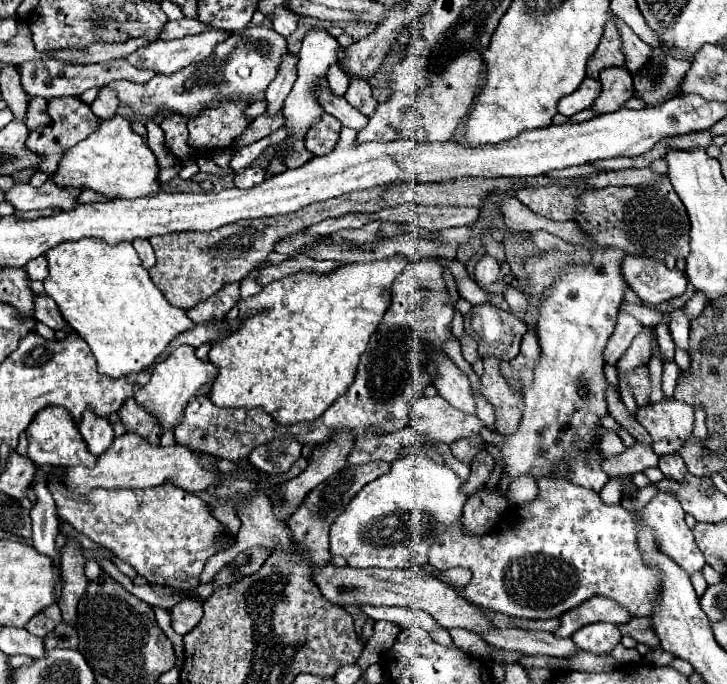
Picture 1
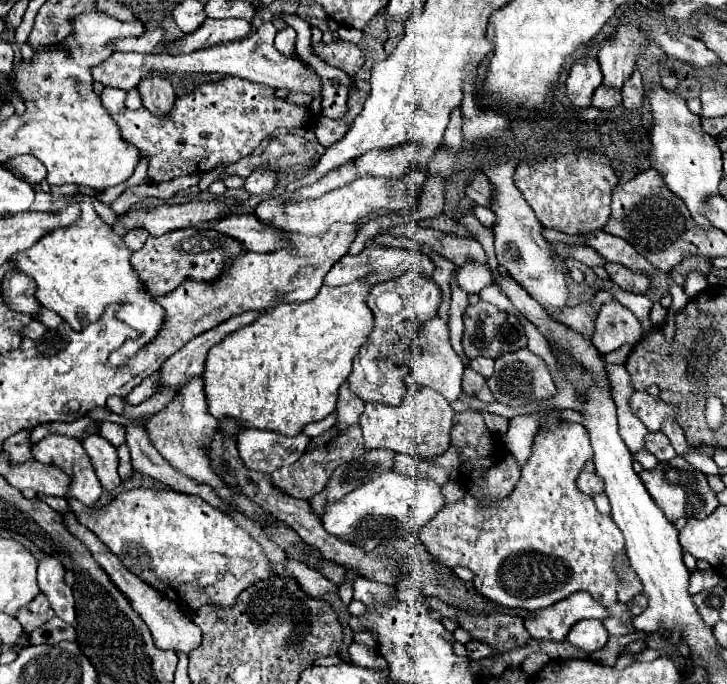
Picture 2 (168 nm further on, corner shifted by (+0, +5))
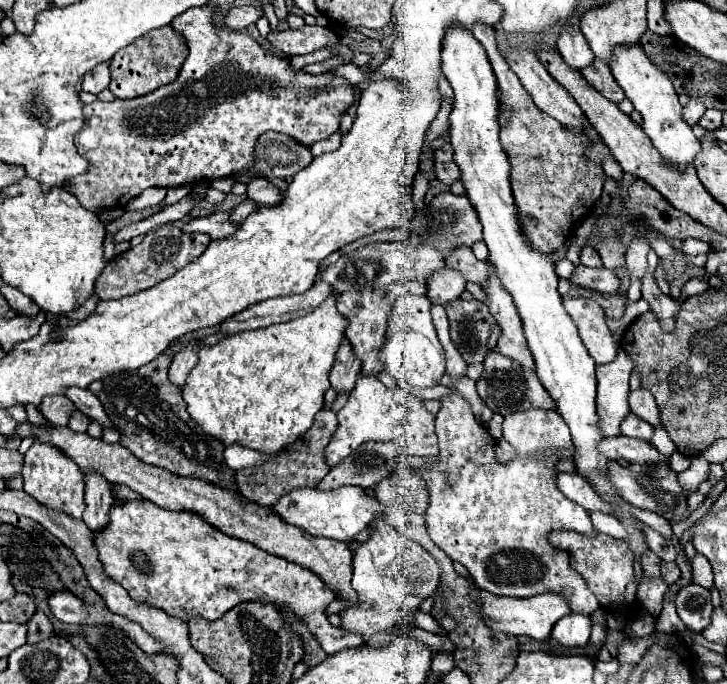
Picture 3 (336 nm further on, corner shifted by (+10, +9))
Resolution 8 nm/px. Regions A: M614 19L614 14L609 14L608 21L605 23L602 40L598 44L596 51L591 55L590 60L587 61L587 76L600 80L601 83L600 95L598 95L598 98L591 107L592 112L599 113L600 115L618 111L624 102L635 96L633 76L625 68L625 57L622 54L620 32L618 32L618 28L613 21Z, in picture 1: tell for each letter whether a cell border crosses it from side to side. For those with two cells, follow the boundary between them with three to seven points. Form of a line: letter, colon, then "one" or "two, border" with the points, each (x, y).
A: two, border (624, 67), (607, 66), (598, 74), (599, 79)

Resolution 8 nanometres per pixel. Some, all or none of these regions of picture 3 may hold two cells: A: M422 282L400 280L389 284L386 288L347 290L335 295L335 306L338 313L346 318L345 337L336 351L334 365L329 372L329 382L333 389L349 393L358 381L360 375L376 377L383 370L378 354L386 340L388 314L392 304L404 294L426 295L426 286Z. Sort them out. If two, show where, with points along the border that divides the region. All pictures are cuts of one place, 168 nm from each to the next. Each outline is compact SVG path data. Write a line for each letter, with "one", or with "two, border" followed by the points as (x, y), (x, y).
A: two, border (344, 337), (349, 341), (352, 353), (361, 362), (361, 374)

